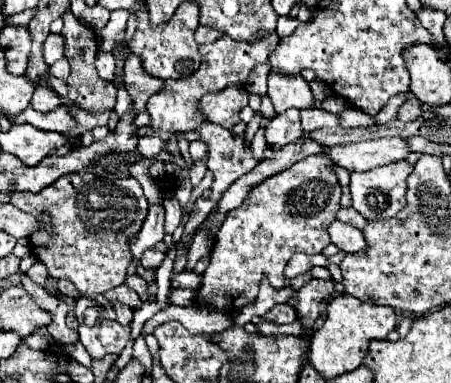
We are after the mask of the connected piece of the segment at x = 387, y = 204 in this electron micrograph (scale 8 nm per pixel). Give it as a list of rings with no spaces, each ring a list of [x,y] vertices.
[[[390,163],[384,167],[370,169],[366,173],[350,173],[350,195],[352,207],[360,211],[368,221],[376,219],[390,219],[404,207],[406,199],[406,177],[412,173],[412,165],[408,163]]]

